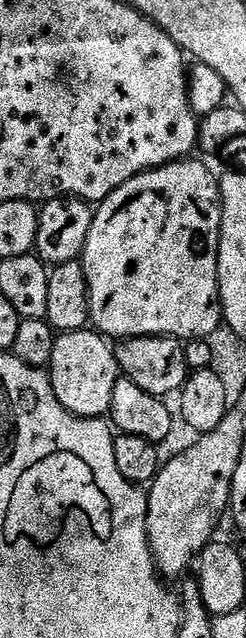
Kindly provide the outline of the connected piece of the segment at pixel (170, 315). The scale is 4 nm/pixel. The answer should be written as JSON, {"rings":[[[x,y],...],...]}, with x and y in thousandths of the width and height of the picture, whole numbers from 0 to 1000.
{"rings":[[[752,248],[728,254],[667,257],[654,263],[614,263],[602,270],[528,279],[480,298],[402,315],[374,335],[366,367],[350,367],[350,386],[333,412],[358,444],[358,472],[370,513],[427,530],[484,536],[549,527],[711,527],[736,536],[821,533],[874,528],[874,520],[902,514],[902,484],[894,480],[894,450],[886,448],[886,386],[894,384],[894,356],[902,354],[902,317],[894,315],[894,284],[882,271],[862,271],[801,248]]]}

